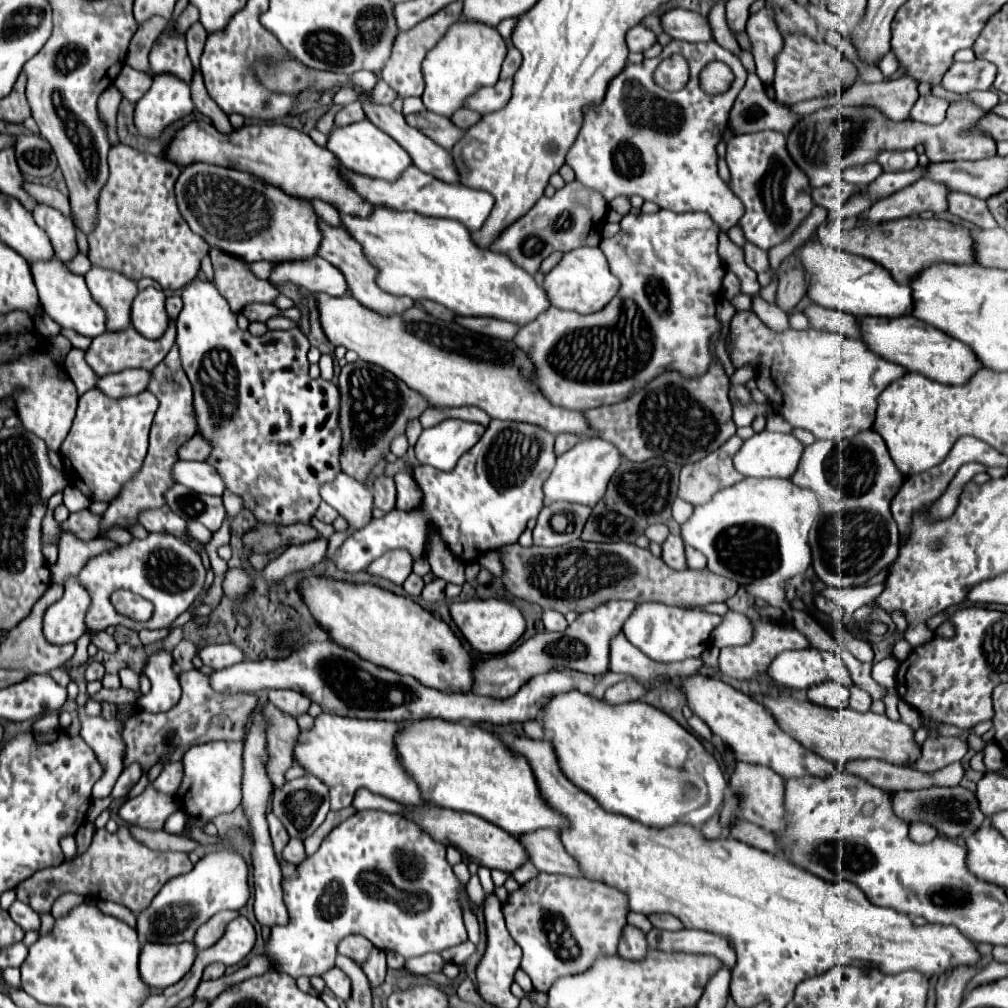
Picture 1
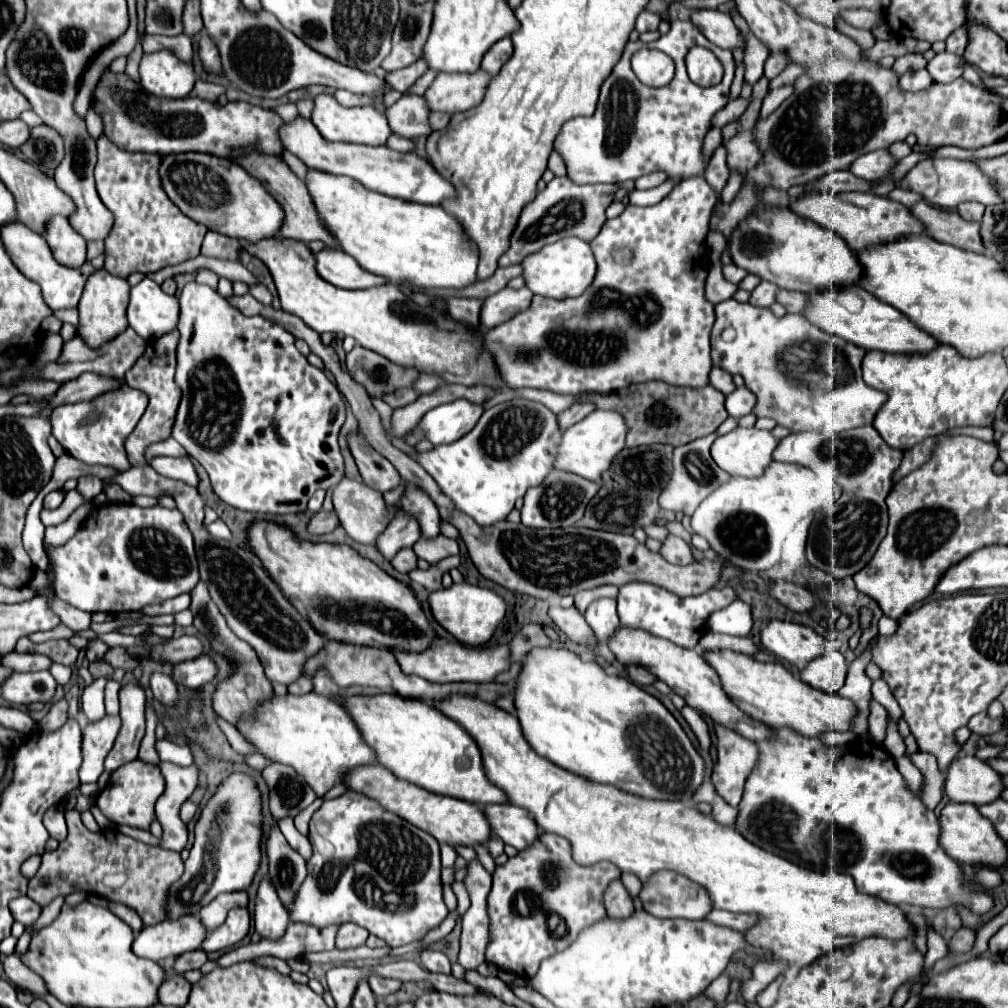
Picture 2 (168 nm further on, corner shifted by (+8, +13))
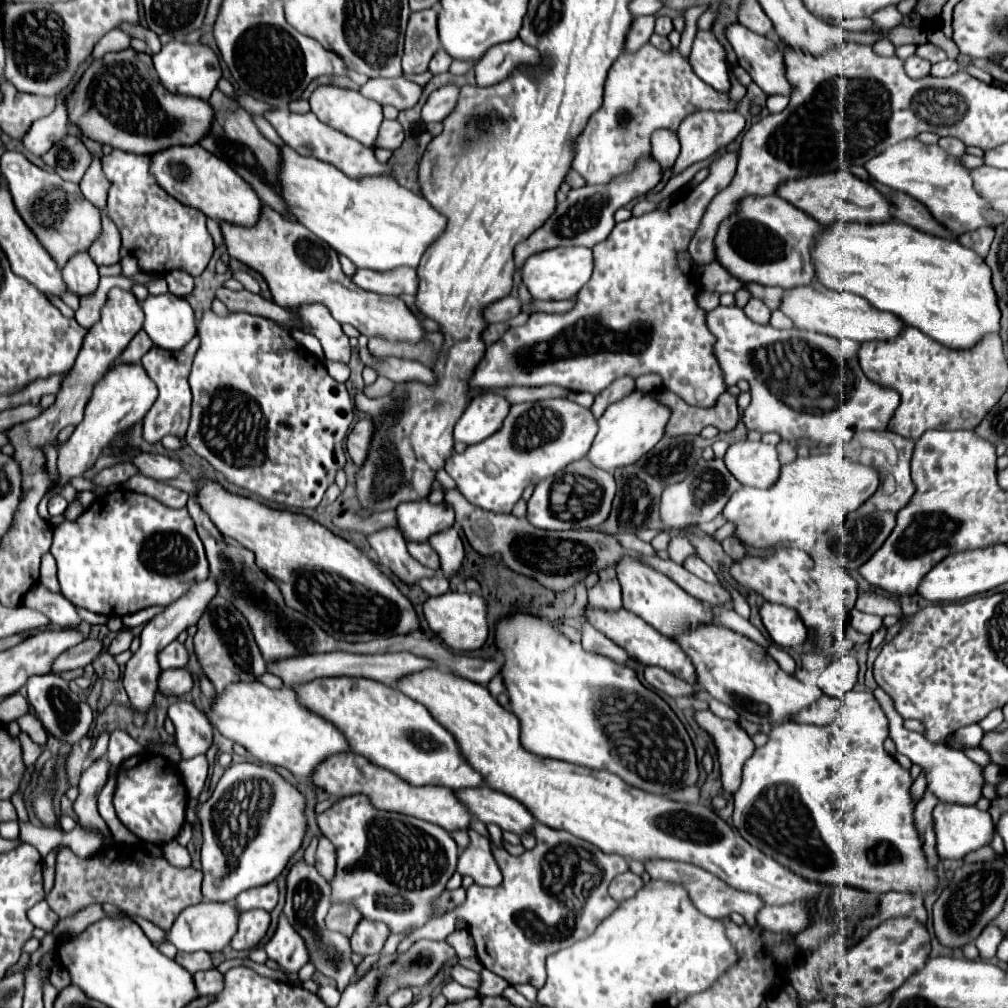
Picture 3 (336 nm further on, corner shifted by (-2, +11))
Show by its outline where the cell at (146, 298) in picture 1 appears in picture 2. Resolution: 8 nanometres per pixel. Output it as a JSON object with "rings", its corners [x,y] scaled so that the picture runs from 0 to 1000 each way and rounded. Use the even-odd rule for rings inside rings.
{"rings":[[[143,276],[129,288],[125,315],[129,325],[143,337],[155,337],[167,331],[167,327],[173,327],[177,310],[177,296],[163,292],[161,286],[149,276]]]}

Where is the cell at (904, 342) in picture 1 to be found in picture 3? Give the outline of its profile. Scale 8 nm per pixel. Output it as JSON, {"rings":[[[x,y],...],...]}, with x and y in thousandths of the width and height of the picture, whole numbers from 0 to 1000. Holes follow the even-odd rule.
{"rings":[[[804,282],[804,286],[780,288],[780,302],[774,308],[786,315],[790,325],[800,325],[804,329],[821,331],[821,333],[827,333],[833,337],[843,335],[843,337],[849,337],[853,341],[855,339],[887,337],[897,327],[897,319],[889,312],[869,308],[851,292],[823,288],[815,282]]]}

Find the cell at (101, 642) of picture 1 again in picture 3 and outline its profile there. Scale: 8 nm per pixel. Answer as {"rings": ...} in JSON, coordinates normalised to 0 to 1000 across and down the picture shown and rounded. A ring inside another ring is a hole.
{"rings":[[[36,579],[34,583],[30,583],[22,599],[42,607],[50,613],[52,619],[60,623],[77,623],[81,619],[75,601],[62,587],[50,587],[44,579]]]}

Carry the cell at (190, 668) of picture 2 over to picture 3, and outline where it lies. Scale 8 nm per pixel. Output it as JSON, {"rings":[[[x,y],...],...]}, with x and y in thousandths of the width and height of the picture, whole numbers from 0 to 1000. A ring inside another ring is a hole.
{"rings":[[[177,663],[177,665],[161,665],[159,677],[157,677],[159,685],[163,688],[171,688],[171,690],[183,690],[185,687],[190,685],[192,681],[192,673],[190,667],[187,663]]]}

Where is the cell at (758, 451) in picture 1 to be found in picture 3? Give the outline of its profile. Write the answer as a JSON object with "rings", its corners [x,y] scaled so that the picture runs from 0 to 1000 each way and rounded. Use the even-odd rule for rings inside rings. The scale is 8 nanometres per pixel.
{"rings":[[[730,438],[718,450],[718,460],[738,482],[762,484],[774,472],[772,446],[758,438]]]}

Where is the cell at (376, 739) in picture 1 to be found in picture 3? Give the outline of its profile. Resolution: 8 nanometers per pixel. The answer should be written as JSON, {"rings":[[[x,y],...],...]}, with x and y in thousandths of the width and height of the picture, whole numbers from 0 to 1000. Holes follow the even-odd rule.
{"rings":[[[260,677],[230,679],[224,683],[220,690],[214,690],[206,714],[260,758],[280,760],[298,772],[308,772],[323,752],[347,746],[345,734],[327,714],[298,698],[296,690],[286,683],[270,685]]]}

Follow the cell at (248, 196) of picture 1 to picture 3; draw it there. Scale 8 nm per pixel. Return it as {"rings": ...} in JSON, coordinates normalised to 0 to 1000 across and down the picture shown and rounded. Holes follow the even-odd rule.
{"rings":[[[181,145],[167,147],[165,151],[155,151],[151,155],[151,171],[157,183],[173,194],[177,200],[198,208],[204,216],[212,216],[218,220],[228,220],[234,224],[252,224],[260,212],[260,200],[252,187],[240,179],[236,171],[220,157],[208,153],[200,145]]]}

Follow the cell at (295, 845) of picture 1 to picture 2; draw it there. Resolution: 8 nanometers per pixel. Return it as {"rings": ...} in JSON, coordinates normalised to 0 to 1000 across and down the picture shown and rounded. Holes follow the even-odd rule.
{"rings":[[[280,812],[280,813],[276,815],[276,819],[278,819],[282,831],[286,833],[286,837],[288,837],[302,853],[306,853],[306,851],[310,849],[310,837],[308,837],[308,833],[306,833],[304,829],[300,829],[300,827],[294,823],[290,812]]]}

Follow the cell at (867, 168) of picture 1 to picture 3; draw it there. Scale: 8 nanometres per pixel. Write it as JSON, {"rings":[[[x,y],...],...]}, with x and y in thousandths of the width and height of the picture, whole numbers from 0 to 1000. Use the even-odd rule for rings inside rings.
{"rings":[[[903,137],[903,139],[883,145],[879,151],[863,157],[857,163],[857,167],[861,169],[861,173],[867,179],[871,179],[891,190],[907,194],[911,200],[923,204],[923,210],[927,210],[929,218],[935,218],[935,222],[938,222],[938,226],[942,226],[948,232],[972,226],[978,222],[978,218],[984,220],[986,224],[996,218],[994,212],[978,206],[978,198],[968,194],[960,167],[956,167],[950,161],[950,157],[937,151],[931,143],[919,145],[919,143],[911,141],[909,137]]]}

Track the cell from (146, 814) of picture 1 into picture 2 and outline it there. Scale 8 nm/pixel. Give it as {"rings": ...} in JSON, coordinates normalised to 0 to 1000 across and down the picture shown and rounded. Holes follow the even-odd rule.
{"rings":[[[133,754],[133,756],[119,760],[119,764],[111,766],[109,776],[101,784],[101,788],[95,792],[95,800],[113,817],[125,817],[125,819],[131,819],[131,821],[147,823],[149,817],[155,813],[153,798],[161,790],[163,778],[165,776],[163,776],[157,760],[145,758],[141,754]]]}

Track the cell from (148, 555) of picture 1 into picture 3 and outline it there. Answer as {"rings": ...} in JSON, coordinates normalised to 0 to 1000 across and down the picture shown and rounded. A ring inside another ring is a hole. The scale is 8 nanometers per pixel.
{"rings":[[[113,486],[97,492],[77,516],[60,518],[54,524],[50,550],[58,558],[58,577],[62,589],[73,601],[103,611],[125,611],[155,599],[167,601],[181,593],[192,579],[206,573],[202,542],[187,506],[167,504],[149,492],[129,486]]]}

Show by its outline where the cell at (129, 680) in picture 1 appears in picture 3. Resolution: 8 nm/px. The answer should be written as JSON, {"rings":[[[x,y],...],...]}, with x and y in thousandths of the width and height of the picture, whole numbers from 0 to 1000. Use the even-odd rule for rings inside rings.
{"rings":[[[113,724],[109,728],[109,738],[107,738],[107,746],[105,746],[105,752],[109,752],[109,758],[111,760],[119,760],[123,754],[127,754],[129,750],[135,750],[139,748],[143,742],[127,730],[127,726],[123,724]]]}

